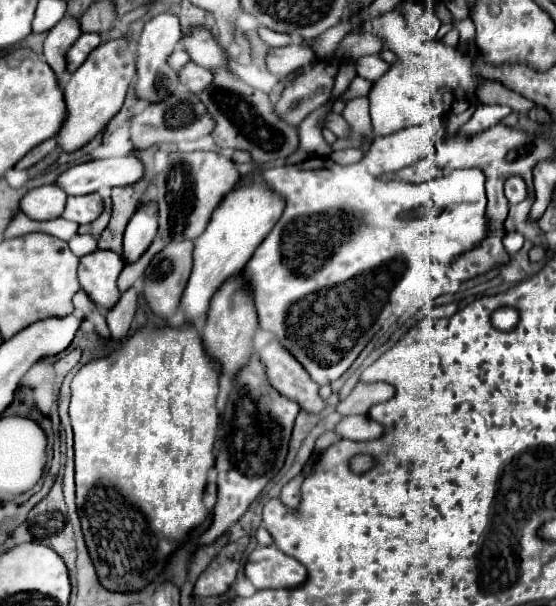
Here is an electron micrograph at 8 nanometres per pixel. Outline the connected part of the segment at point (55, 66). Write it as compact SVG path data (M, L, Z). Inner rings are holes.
M65 17L61 19L47 35L45 39L45 49L43 49L43 57L47 61L47 65L53 69L59 85L63 85L69 77L67 73L67 61L65 61L65 55L69 51L69 47L77 41L77 37L81 35L81 29L79 29L79 23L71 17Z

